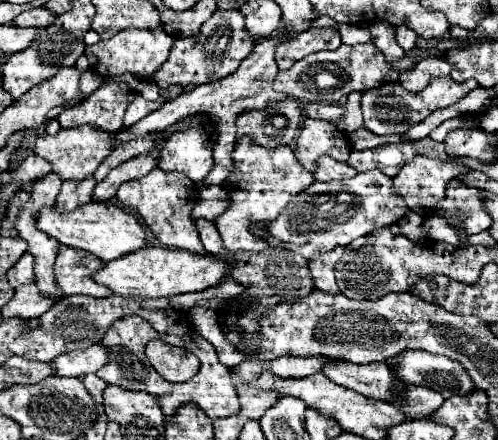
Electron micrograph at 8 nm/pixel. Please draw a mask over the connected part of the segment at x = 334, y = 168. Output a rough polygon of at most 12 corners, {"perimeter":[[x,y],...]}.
{"perimeter":[[317,159],[315,179],[331,181],[355,177],[357,171],[331,159]]}

